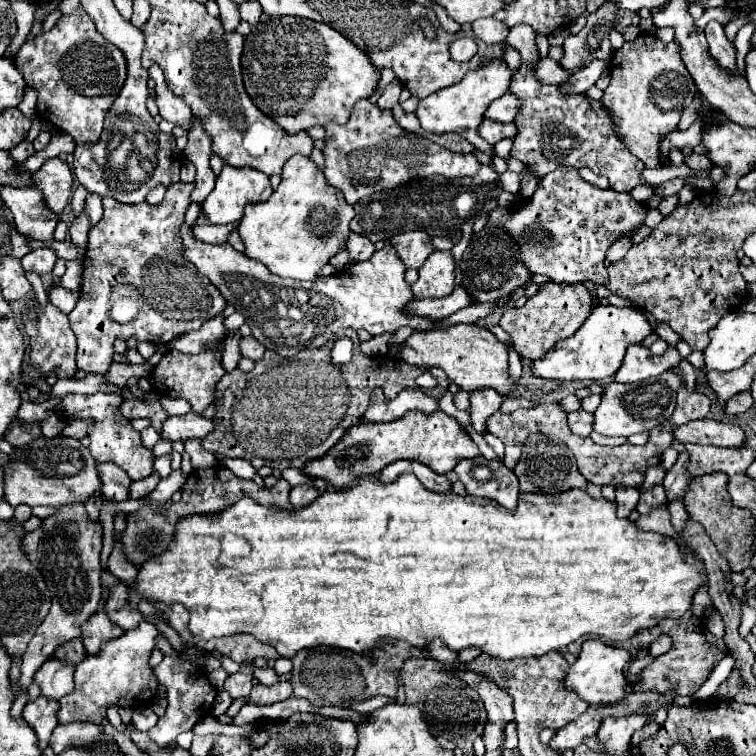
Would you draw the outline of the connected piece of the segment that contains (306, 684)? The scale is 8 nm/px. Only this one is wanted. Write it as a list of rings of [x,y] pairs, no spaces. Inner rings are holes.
[[[391,643],[383,655],[379,655],[377,663],[371,665],[367,659],[359,659],[359,655],[351,655],[351,651],[339,651],[337,647],[315,647],[311,651],[299,651],[293,659],[293,695],[305,697],[315,707],[325,705],[341,705],[351,707],[353,703],[367,701],[375,695],[385,695],[395,699],[399,689],[399,671],[407,659],[429,659],[427,651],[407,647],[407,643]]]

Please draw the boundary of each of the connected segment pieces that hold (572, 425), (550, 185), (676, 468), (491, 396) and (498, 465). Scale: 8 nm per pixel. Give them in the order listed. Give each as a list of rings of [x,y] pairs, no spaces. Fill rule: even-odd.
[[[573,411],[573,413],[567,413],[567,421],[569,421],[569,429],[579,437],[587,437],[593,431],[591,413]]]
[[[559,165],[553,173],[545,175],[545,177],[539,181],[539,187],[537,187],[537,191],[533,193],[533,197],[527,199],[527,201],[523,201],[523,203],[519,203],[517,209],[513,209],[513,207],[495,207],[495,209],[491,211],[491,215],[489,215],[489,219],[487,219],[487,227],[503,229],[503,231],[505,231],[505,233],[519,245],[519,249],[521,249],[521,263],[523,263],[533,275],[535,275],[535,273],[539,273],[539,275],[547,275],[553,283],[585,283],[585,281],[591,281],[591,283],[595,283],[595,285],[605,285],[607,279],[609,279],[609,275],[607,275],[607,271],[605,271],[605,265],[603,265],[607,249],[611,247],[611,243],[613,243],[619,235],[623,235],[623,233],[627,233],[627,231],[631,231],[631,229],[643,225],[645,215],[647,215],[647,207],[645,207],[643,203],[637,203],[629,193],[625,193],[625,191],[619,193],[619,191],[615,191],[615,189],[599,189],[597,185],[591,185],[591,183],[583,181],[581,175],[579,175],[579,169],[577,169],[577,167]]]
[[[687,451],[679,453],[677,463],[667,471],[667,475],[663,479],[663,487],[665,487],[665,493],[667,493],[669,501],[675,501],[675,499],[683,497],[685,491],[687,491],[687,485],[691,481],[691,477],[687,475],[687,459],[689,459]]]
[[[483,389],[483,391],[473,391],[471,393],[471,407],[469,407],[469,415],[471,415],[471,425],[477,433],[485,433],[487,431],[487,419],[499,411],[503,403],[503,395],[499,395],[497,391],[491,389]]]
[[[483,455],[461,459],[453,471],[469,495],[493,499],[509,511],[517,509],[519,481],[499,459],[485,459]]]

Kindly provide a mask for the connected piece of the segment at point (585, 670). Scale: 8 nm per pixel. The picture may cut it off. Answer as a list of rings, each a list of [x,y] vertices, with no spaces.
[[[589,639],[583,643],[583,649],[577,657],[577,661],[569,667],[565,687],[575,691],[583,701],[587,701],[591,707],[609,707],[613,703],[619,703],[627,699],[631,693],[631,683],[623,675],[623,665],[627,665],[631,659],[631,653],[625,649],[615,649],[609,647],[601,641]]]

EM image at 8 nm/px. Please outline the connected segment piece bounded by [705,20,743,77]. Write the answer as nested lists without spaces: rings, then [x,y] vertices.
[[[710,21],[705,28],[705,37],[709,43],[709,55],[717,61],[717,65],[729,75],[743,77],[743,73],[737,69],[737,49],[727,39],[723,25],[719,21]]]

